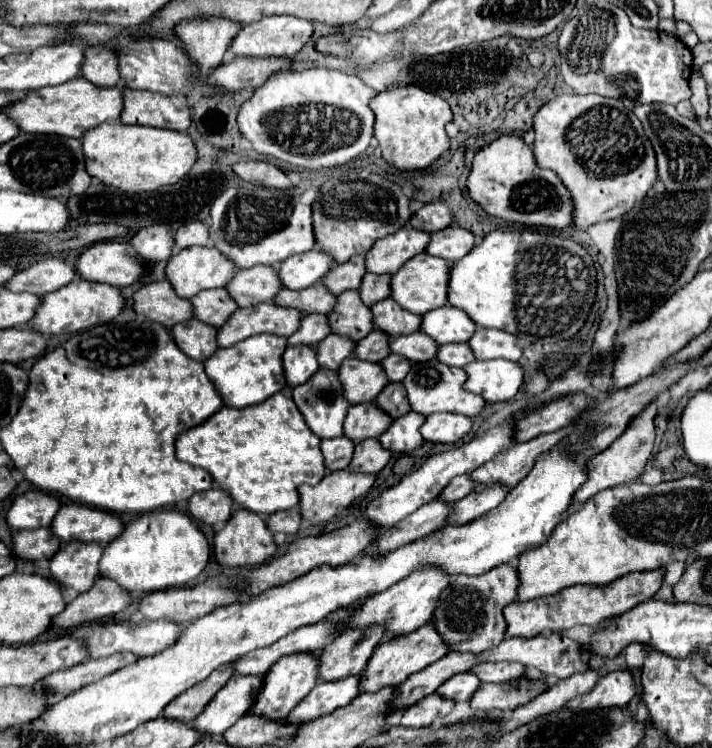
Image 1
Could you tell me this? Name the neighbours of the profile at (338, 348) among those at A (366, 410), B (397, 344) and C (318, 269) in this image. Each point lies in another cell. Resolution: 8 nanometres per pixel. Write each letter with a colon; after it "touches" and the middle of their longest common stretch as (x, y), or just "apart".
A: apart
B: apart
C: apart

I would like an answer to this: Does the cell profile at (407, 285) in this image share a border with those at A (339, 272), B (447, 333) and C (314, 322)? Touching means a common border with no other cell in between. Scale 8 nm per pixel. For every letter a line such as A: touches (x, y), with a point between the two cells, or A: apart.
A: apart
B: touches (436, 308)
C: apart

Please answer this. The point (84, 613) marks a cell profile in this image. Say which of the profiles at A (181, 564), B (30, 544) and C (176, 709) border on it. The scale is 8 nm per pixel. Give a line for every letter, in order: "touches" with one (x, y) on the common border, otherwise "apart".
A: touches (117, 582)
B: apart
C: apart

